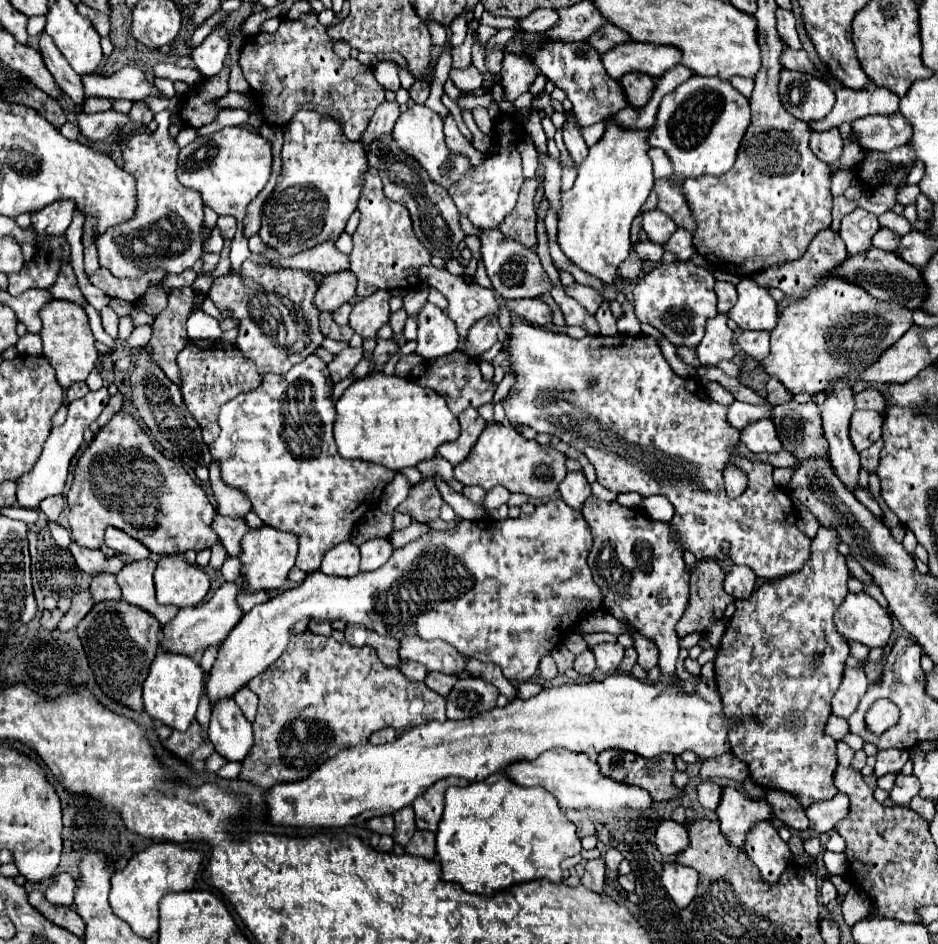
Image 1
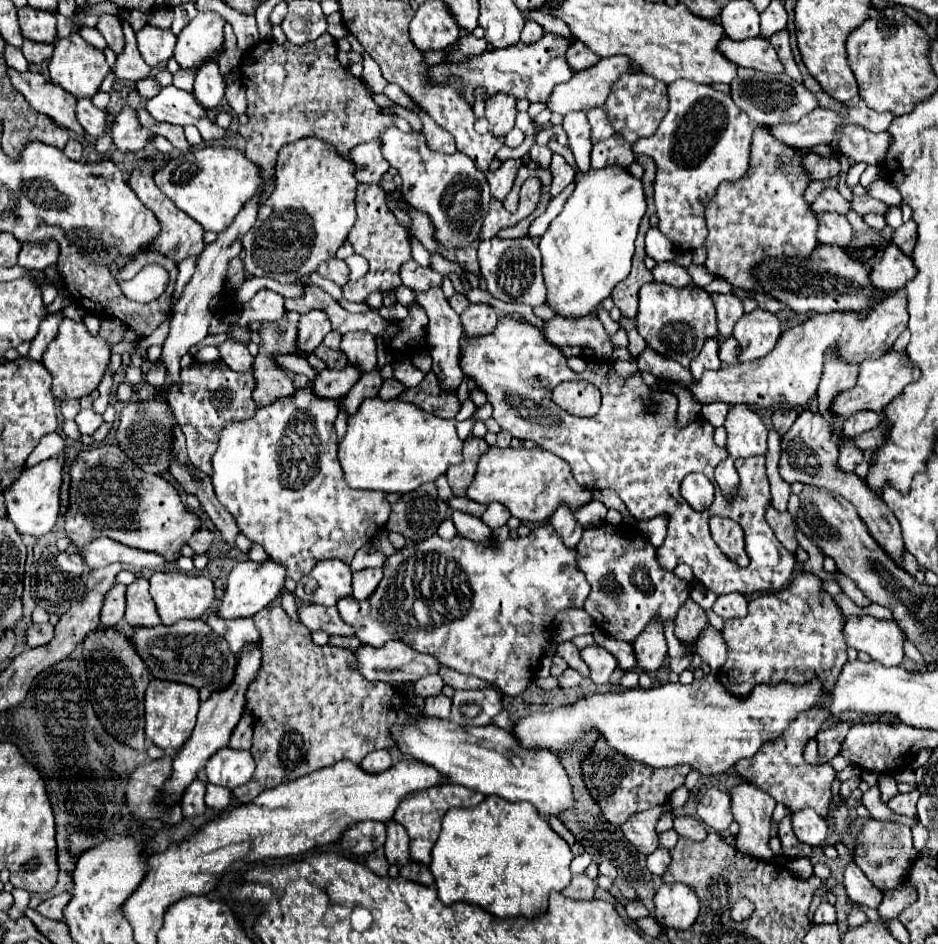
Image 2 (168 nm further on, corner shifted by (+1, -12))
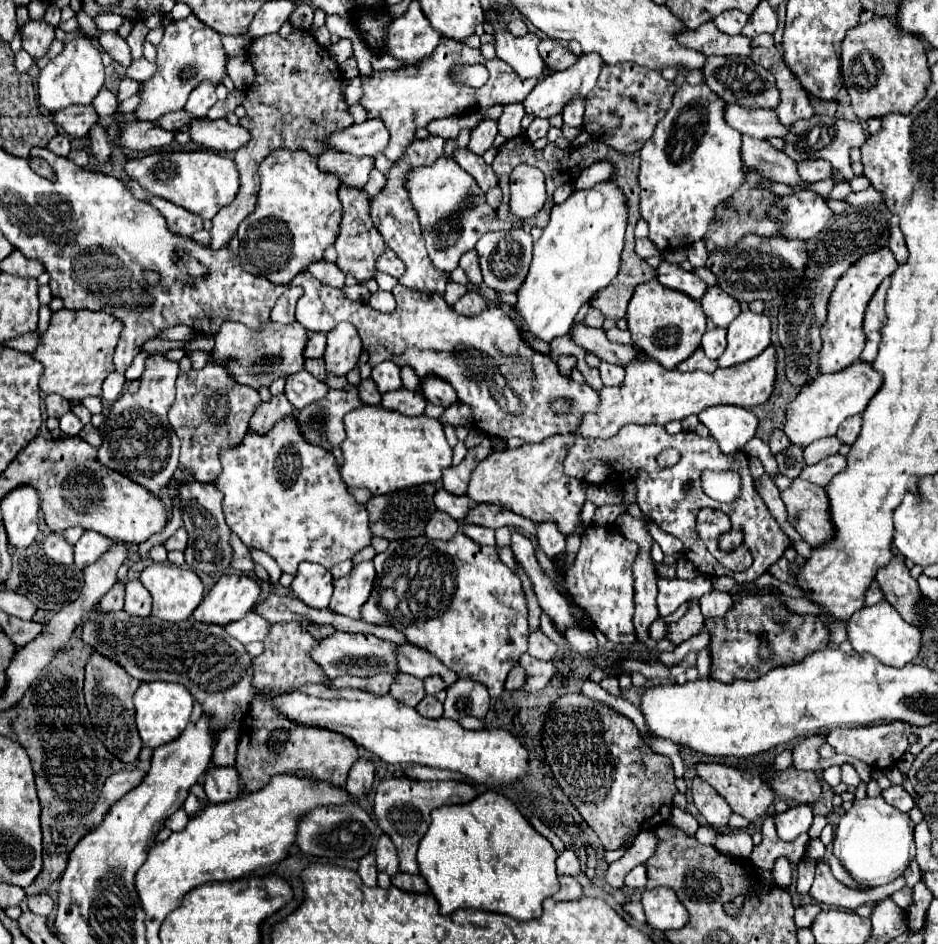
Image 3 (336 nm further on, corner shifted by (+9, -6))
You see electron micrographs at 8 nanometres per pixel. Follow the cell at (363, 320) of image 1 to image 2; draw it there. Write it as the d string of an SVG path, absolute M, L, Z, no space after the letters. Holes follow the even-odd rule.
M359 330L359 332L347 332L343 334L341 346L339 346L351 364L357 364L363 368L363 372L369 372L377 366L375 358L375 336L371 332Z

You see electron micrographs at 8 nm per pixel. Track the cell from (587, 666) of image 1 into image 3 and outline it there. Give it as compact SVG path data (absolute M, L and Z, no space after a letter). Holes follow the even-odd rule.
M523 654L521 656L521 660L519 660L519 664L525 668L525 672L527 672L527 680L525 680L525 686L521 686L519 690L521 692L539 692L539 690L543 690L547 684L549 684L549 680L551 680L551 676L555 674L555 666L551 664L551 662L541 662L541 660L537 660L537 658L531 658L529 654Z

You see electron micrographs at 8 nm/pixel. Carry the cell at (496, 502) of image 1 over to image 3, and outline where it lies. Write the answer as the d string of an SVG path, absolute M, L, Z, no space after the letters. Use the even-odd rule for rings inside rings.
M479 504L477 508L469 510L469 514L463 520L465 524L475 524L475 526L485 526L485 528L501 528L501 526L515 526L521 528L527 534L535 534L535 524L531 520L525 520L517 514L511 514L509 510L495 506L495 504Z

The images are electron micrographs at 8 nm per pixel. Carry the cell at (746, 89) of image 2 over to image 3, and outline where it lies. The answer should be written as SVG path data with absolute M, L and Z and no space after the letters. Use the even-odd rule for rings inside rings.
M709 56L703 66L703 82L725 102L741 104L745 108L775 108L779 104L779 92L775 78L763 66L757 66L745 56Z

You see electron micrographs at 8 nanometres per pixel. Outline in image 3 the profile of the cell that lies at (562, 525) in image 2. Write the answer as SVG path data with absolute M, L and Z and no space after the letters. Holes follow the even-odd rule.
M543 522L537 526L537 540L545 556L551 560L565 550L565 536L561 536L553 522Z

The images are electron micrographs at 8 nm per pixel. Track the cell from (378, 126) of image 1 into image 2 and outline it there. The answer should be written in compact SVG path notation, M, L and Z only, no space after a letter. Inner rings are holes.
M371 140L359 144L349 154L349 160L355 164L355 176L359 182L379 182L381 176L389 170L387 160L381 154L381 140Z

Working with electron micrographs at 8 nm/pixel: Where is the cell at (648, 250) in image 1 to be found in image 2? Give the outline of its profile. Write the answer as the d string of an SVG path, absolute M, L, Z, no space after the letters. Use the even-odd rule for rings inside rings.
M657 262L653 268L653 276L655 276L655 282L665 282L665 284L671 284L677 288L691 284L689 272L681 266L677 266L675 262Z

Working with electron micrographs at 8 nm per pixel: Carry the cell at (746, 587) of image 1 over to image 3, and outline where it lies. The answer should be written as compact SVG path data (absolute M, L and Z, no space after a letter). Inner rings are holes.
M711 590L705 596L701 596L701 614L705 618L721 618L727 614L731 606L733 606L733 598L727 592Z

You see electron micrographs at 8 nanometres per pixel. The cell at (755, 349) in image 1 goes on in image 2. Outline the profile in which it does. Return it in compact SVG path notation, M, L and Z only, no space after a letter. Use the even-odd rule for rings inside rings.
M733 336L721 342L719 358L721 358L723 364L733 364L733 360L737 360L739 354L741 354L741 348L739 348L739 344L737 344L737 340Z

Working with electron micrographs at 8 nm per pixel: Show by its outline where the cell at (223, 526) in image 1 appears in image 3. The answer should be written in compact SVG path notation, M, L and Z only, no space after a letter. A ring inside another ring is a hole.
M179 528L167 542L165 542L165 548L171 552L171 550L185 550L187 546L187 532L185 528Z

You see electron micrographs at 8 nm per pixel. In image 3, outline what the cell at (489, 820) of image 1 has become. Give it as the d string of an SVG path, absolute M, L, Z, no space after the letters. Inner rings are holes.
M487 790L483 794L479 794L473 802L469 804L457 804L457 806L441 806L437 810L433 810L431 814L431 826L425 834L425 838L421 840L419 852L417 852L417 864L419 864L419 874L425 878L427 886L431 888L433 898L439 902L439 912L441 914L453 914L459 908L475 908L475 910L485 910L485 912L497 912L497 914L507 914L511 918L517 920L535 920L541 916L541 902L549 896L553 896L559 890L559 880L557 880L557 872L555 872L555 858L557 852L551 846L551 842L547 838L543 838L541 834L535 832L535 828L521 816L521 812L513 806L513 802L509 802L505 796L501 796L499 792Z

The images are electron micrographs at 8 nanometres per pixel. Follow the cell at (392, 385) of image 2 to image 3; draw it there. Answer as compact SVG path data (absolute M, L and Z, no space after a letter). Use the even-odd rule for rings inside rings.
M371 378L363 380L359 384L359 396L361 396L363 404L367 404L367 406L377 406L381 402L381 394L377 392L377 386L375 386L375 382Z

